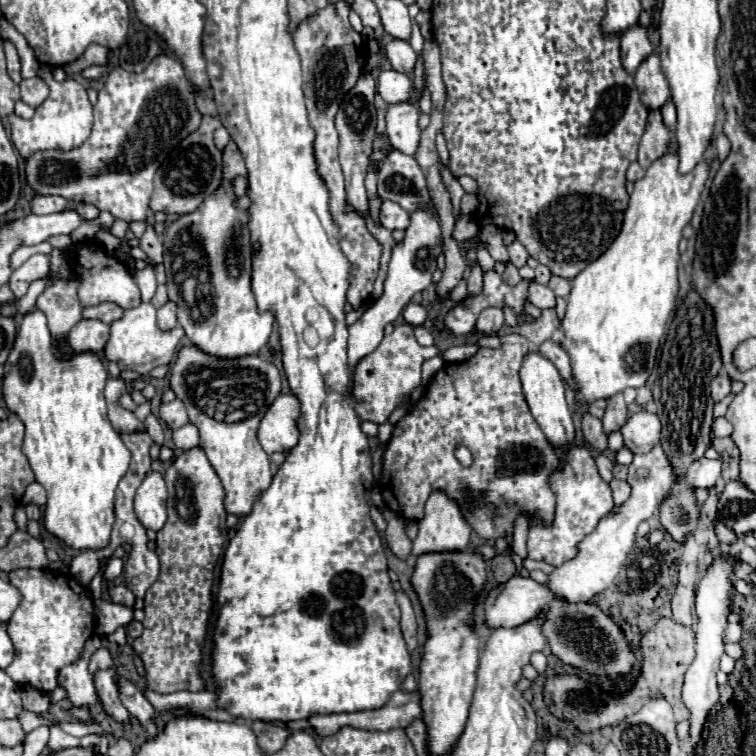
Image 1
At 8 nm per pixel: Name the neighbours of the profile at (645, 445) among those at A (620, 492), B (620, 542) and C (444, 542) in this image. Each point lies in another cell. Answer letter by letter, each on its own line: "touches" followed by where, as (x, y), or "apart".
A: apart
B: touches (648, 451)
C: apart

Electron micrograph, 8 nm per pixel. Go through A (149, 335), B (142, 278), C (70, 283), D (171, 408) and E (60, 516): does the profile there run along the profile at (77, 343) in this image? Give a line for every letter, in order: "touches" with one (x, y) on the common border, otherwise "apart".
A: touches (107, 340)
B: apart
C: touches (73, 326)
D: apart
E: touches (83, 350)

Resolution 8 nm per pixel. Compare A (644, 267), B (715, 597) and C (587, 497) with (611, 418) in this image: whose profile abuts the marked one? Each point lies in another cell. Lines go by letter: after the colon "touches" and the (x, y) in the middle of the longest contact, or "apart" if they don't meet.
A: touches (615, 394)
B: apart
C: apart

